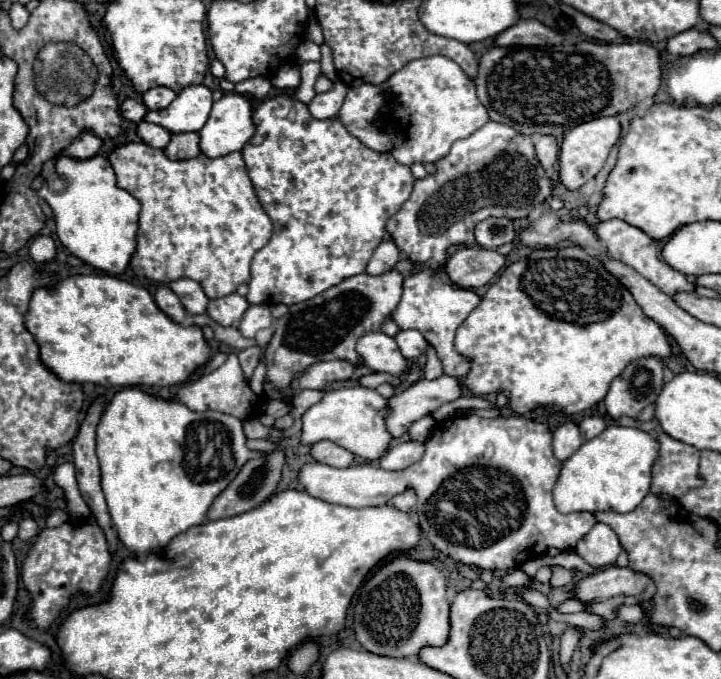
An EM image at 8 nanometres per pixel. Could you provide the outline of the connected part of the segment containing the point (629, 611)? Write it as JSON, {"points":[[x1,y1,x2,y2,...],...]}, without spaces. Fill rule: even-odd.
{"points":[[622,606,620,610,618,610,618,618,620,620,624,620,624,622,632,622,632,624,636,624,636,622,642,622,644,618,646,618,646,612,644,612,644,608,642,606]]}

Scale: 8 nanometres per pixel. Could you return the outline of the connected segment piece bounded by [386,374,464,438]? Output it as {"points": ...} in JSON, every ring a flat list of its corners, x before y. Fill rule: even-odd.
{"points":[[440,376,436,380,420,378,410,384,400,394,394,394,390,402,390,416,386,420,388,432,394,438,400,438,408,426,422,416,432,414,436,408,454,402,464,392,464,384,454,376]]}

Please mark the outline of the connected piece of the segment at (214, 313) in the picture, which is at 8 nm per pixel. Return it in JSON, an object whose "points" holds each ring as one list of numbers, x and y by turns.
{"points":[[234,292,234,294,222,296,222,298,210,300,206,314,222,326,236,326,248,306,250,306,248,300]]}

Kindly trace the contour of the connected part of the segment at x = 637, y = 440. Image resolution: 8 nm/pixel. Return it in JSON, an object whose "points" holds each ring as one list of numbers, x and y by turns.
{"points":[[608,426,600,436,586,440,576,454,562,462,554,486,554,504,560,512,630,512,650,492,650,470,658,458,658,442,640,428]]}

